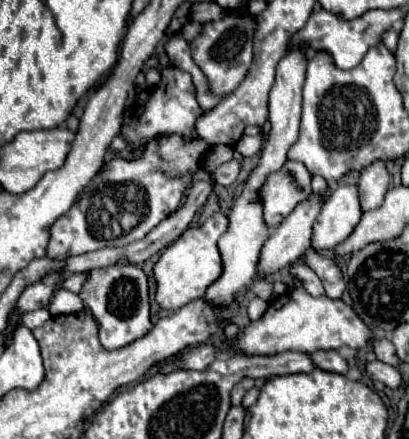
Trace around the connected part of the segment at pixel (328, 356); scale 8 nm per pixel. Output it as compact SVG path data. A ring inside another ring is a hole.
M318 350L312 354L312 360L314 360L316 368L320 368L320 370L336 372L336 374L348 372L348 362L336 350Z

